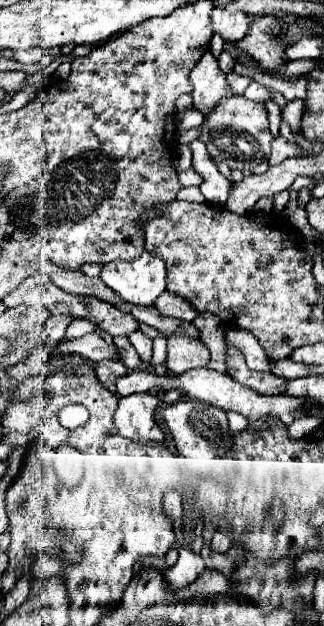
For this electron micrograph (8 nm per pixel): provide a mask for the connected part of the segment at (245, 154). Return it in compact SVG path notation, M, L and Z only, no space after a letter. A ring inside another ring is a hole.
M244 95L222 99L210 113L204 115L200 131L200 141L206 143L206 149L214 157L214 163L218 163L218 155L222 155L226 159L242 161L248 167L256 167L270 157L270 139L272 133L268 129L268 115L264 105L250 101Z

